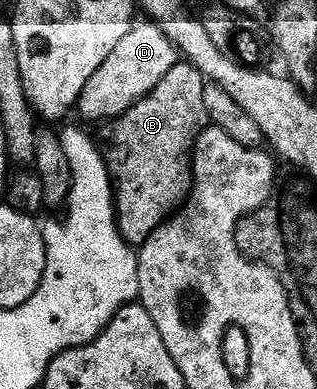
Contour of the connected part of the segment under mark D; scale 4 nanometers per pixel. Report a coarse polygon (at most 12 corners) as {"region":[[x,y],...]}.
{"region":[[138,20],[87,79],[76,116],[111,123],[179,64]]}

